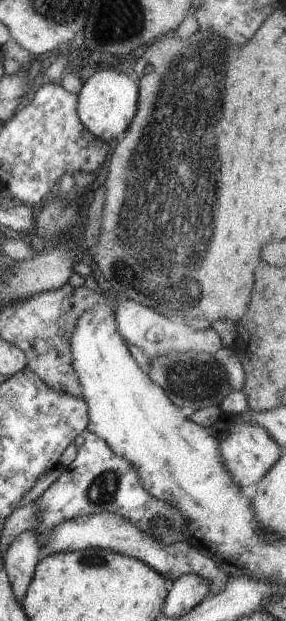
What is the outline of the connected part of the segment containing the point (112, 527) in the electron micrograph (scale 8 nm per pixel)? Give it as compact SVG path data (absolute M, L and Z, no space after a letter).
M108 511L61 522L52 529L51 533L43 537L43 542L40 544L42 544L42 556L64 551L104 549L133 559L140 559L145 565L152 567L158 574L166 578L169 584L182 575L196 575L209 584L206 598L221 593L229 579L217 562L200 554L200 551L191 543L186 541L161 543L154 535L136 526L136 523Z

